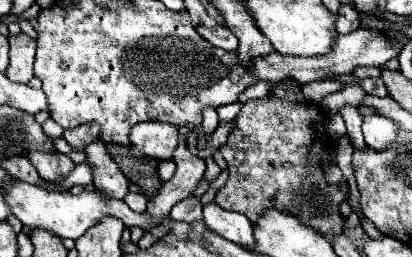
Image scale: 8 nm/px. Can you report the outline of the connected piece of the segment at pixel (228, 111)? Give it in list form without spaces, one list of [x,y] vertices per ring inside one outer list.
[[[236,101],[235,103],[217,108],[216,111],[220,114],[220,122],[234,120],[242,106],[243,104],[241,102]]]

